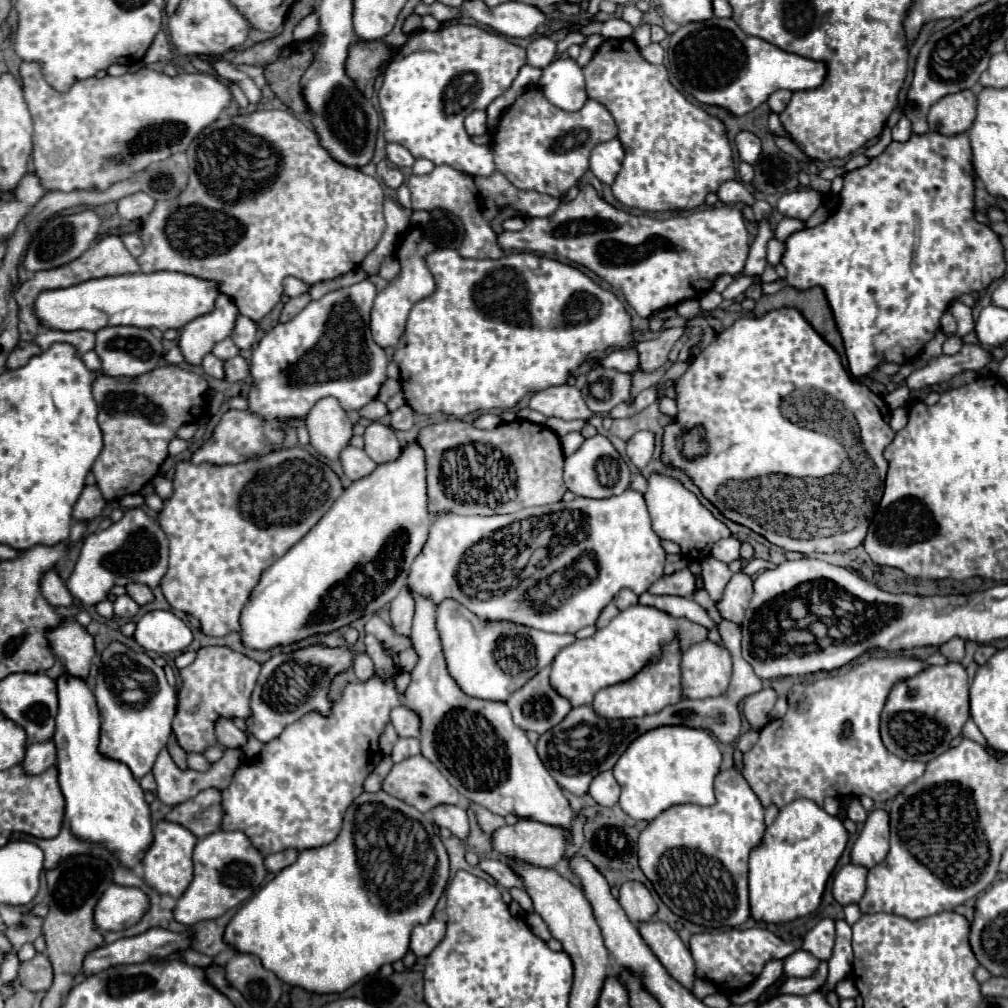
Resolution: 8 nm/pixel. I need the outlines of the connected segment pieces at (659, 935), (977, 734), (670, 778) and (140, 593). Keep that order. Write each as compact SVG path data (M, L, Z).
M652 920L640 924L640 936L650 946L660 964L668 970L668 974L678 980L684 988L692 990L694 986L694 960L690 956L688 946L680 940L680 936L664 922Z
M969 719L966 722L966 724L961 730L960 736L976 741L985 748L991 748L990 746L988 746L986 739L984 738L984 736L982 735L982 733L972 719Z
M678 726L652 728L638 736L612 768L622 788L620 806L630 818L646 822L652 822L658 814L676 804L712 806L716 802L712 784L720 772L720 764L722 754L710 732Z
M126 584L126 592L128 592L128 596L132 598L132 600L136 600L140 606L142 604L148 604L148 602L152 602L152 590L148 588L148 586L144 586L144 584Z

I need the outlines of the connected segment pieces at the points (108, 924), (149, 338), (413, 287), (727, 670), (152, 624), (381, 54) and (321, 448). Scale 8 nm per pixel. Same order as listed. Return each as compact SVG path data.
M112 884L96 904L94 922L98 930L126 930L134 926L150 908L150 898L134 886Z
M114 326L114 328L102 328L96 332L96 354L102 360L102 370L108 376L140 376L144 372L150 372L158 366L162 358L162 342L146 328L134 328L134 326Z
M410 228L398 242L396 246L396 258L400 260L400 266L402 266L402 272L396 280L392 280L386 290L378 292L376 300L374 300L374 308L372 308L372 320L370 320L370 332L372 332L372 340L382 346L382 348L388 348L388 346L398 346L402 334L404 334L404 326L406 326L406 318L408 318L408 312L410 308L430 296L434 292L434 278L430 274L430 270L426 268L424 264L424 254L432 252L434 250L434 244L428 242L422 232L418 228Z
M702 640L682 656L684 698L714 698L728 692L732 676L730 652L722 642Z
M152 610L138 620L134 640L146 652L168 654L168 652L182 652L192 642L192 632L172 612Z
M356 40L350 46L346 58L346 74L354 80L356 88L364 94L364 98L372 96L378 68L390 58L390 54L390 48L386 48L382 40L370 40L366 44L362 44L362 40Z
M322 398L306 416L310 444L326 458L334 460L352 438L352 422L334 398Z

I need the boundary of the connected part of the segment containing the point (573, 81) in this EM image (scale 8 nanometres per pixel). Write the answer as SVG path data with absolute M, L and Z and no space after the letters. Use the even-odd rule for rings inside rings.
M560 58L546 66L540 88L544 96L562 110L580 110L588 100L582 68L572 58Z

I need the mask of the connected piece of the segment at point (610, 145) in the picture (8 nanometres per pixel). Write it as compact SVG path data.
M618 138L598 144L590 156L590 170L602 184L612 184L624 160L624 148Z

